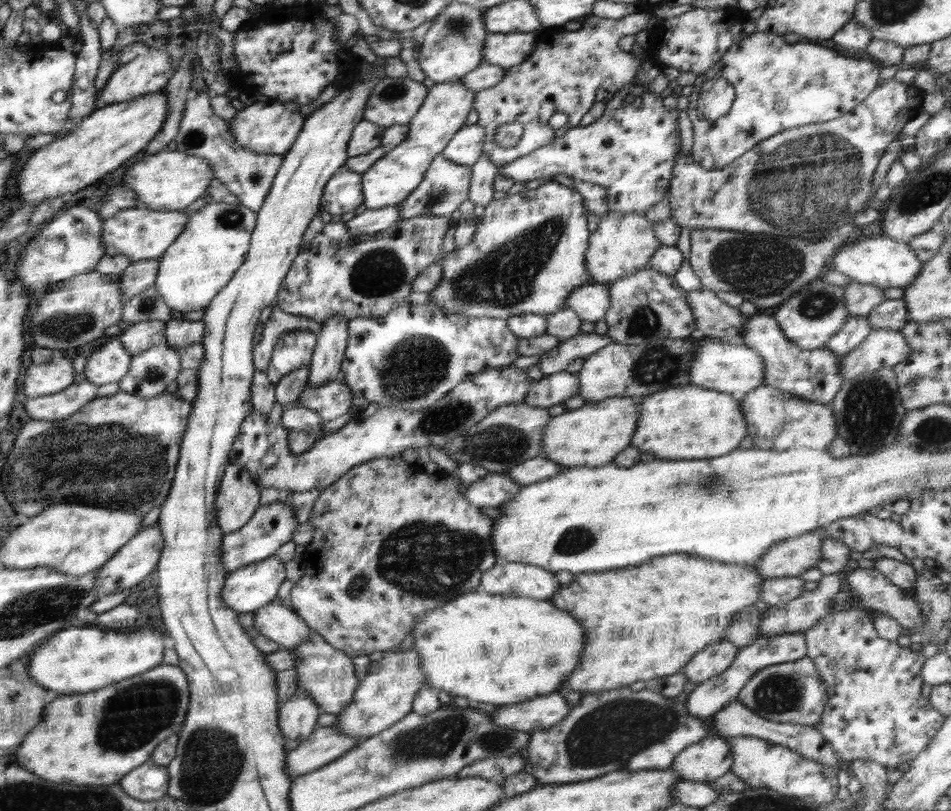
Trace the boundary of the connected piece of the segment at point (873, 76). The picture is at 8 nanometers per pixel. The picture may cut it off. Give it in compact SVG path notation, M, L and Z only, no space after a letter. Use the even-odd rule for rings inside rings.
M774 31L750 34L734 44L718 62L710 67L710 70L697 75L696 82L687 91L684 104L688 118L693 124L693 146L690 158L703 169L719 169L754 148L762 139L770 138L790 127L834 120L864 102L876 88L880 80L881 68L882 66L873 60L842 56L832 46L811 44L803 39L795 44L788 44L784 36ZM715 78L725 78L733 84L735 99L724 116L709 121L701 118L697 113L697 94L704 82Z

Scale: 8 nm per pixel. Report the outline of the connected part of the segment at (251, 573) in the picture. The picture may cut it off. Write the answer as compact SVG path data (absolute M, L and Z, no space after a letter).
M274 554L229 573L222 588L224 603L239 613L270 604L286 580L284 563Z

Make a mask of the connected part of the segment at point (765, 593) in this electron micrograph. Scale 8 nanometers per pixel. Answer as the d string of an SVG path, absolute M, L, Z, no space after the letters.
M799 576L776 577L766 579L762 584L760 600L769 606L784 606L788 601L798 598L804 593L805 581Z

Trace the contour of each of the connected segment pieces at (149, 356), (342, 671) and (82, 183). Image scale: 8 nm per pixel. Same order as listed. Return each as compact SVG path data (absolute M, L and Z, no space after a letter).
M166 344L152 346L132 357L130 370L119 380L119 388L139 398L152 398L165 392L182 369L180 350Z
M310 630L310 640L290 648L296 655L298 664L294 666L297 672L297 687L302 687L310 693L310 697L318 703L322 713L338 714L345 710L346 706L352 702L354 690L358 688L359 680L356 678L353 657L349 657L341 650L334 649L316 631Z
M166 88L142 94L130 101L99 106L68 134L30 152L17 178L23 204L41 203L46 198L69 197L120 168L126 160L146 149L162 130L168 114Z

